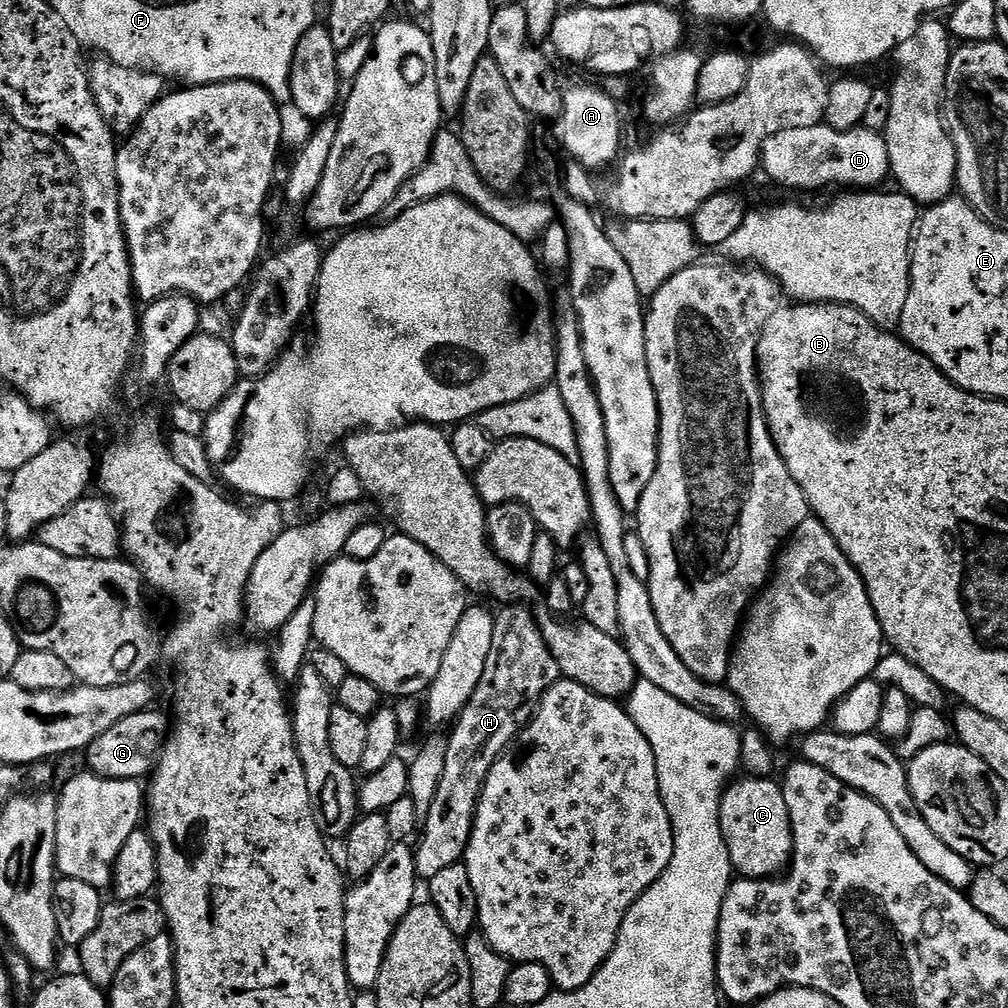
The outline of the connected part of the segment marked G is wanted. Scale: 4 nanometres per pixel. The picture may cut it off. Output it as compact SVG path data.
M152 711L135 712L118 722L114 722L114 726L110 726L110 730L106 730L106 734L102 734L94 743L88 745L86 749L87 767L95 776L111 780L140 780L147 777L155 769L156 763L160 761L160 754L164 751L164 742L169 735L170 724L169 721L164 721L162 713Z

